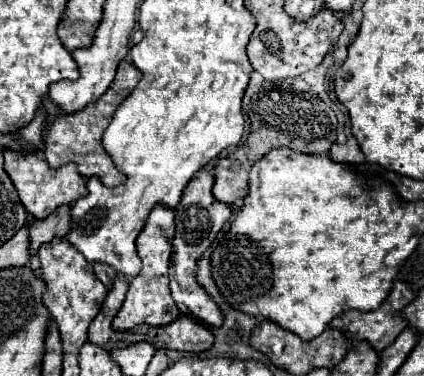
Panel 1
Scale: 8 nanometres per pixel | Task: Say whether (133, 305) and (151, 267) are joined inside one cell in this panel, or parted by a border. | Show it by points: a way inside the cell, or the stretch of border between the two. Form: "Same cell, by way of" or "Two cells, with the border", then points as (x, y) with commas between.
Same cell, by way of (141, 288)

